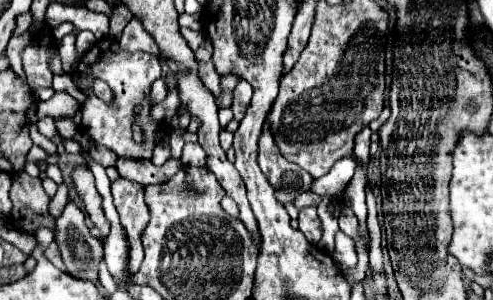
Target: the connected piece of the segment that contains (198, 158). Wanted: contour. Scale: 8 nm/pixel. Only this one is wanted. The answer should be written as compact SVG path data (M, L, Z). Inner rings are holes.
M186 143L180 158L182 165L187 167L206 167L206 153L198 143Z

